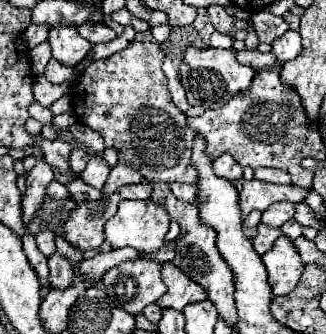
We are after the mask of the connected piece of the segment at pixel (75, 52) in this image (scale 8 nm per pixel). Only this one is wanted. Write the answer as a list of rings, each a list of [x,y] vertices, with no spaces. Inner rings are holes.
[[[71,26],[51,28],[49,30],[49,44],[53,48],[53,58],[59,64],[69,66],[69,68],[77,66],[91,50],[91,44],[79,36],[77,28],[71,28]]]

